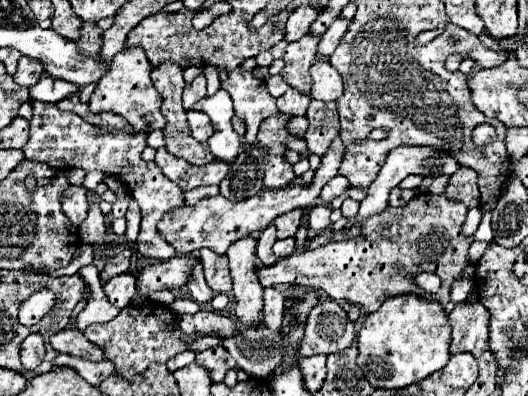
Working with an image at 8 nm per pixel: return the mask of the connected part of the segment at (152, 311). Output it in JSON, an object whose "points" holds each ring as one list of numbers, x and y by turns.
{"points":[[145,301,143,305,129,305,129,307,121,309,121,313,115,319,111,319,109,323,89,325,85,329,85,337,105,349,107,359,113,361,117,367,115,373,121,375,123,379,143,375,151,363,167,363,167,359,175,357,181,351,187,351,187,349,203,351,209,347,221,346,218,338,207,335,199,337,191,343,185,343,183,341,185,333,181,331,177,319,179,319,179,315,169,305]]}

